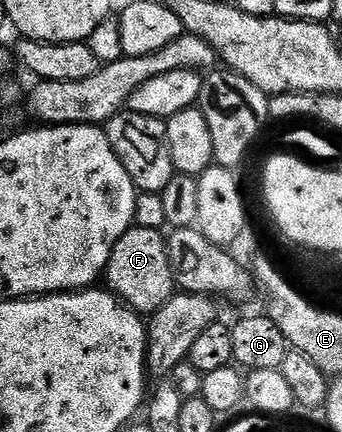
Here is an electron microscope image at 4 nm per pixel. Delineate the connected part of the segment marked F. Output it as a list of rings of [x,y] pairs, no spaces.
[[[135,225],[116,244],[104,275],[105,281],[110,281],[109,289],[131,310],[137,310],[143,316],[157,314],[176,293],[176,266],[174,262],[170,263],[172,250],[167,239],[162,239],[162,233],[161,229],[152,226]]]

